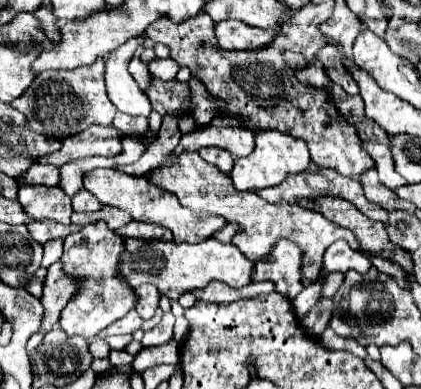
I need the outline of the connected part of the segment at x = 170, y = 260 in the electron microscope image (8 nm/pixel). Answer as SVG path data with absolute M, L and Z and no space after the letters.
M208 238L198 244L176 244L166 242L166 248L160 252L160 256L152 260L120 260L120 278L124 278L134 288L140 284L154 284L160 294L168 296L170 300L178 300L180 294L192 290L192 288L204 288L212 280L220 280L232 288L240 288L252 282L252 268L254 262L248 262L244 254L232 244L222 244L214 238Z

